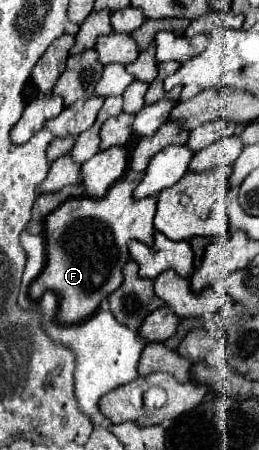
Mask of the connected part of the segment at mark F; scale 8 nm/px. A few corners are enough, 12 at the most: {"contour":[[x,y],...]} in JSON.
{"contour":[[141,177],[71,197],[47,217],[29,289],[85,321],[123,283],[131,239],[153,245]]}

